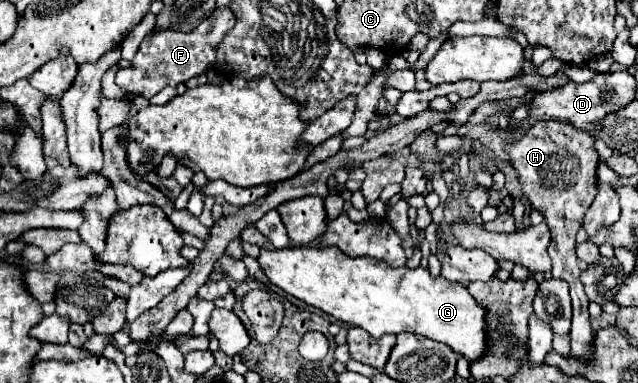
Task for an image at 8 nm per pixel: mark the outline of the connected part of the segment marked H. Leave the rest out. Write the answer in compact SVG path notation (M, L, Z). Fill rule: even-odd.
M537 120L525 136L519 140L511 140L507 144L507 154L513 160L513 168L519 174L519 182L523 186L523 194L529 204L545 216L545 224L551 230L549 256L555 278L563 278L569 284L573 298L573 322L571 322L571 354L577 358L587 358L589 344L593 342L593 328L589 324L587 312L587 296L583 292L583 284L579 282L579 266L575 254L575 234L583 222L585 210L589 210L595 194L597 194L597 164L599 154L593 148L593 138L567 122L557 120Z

